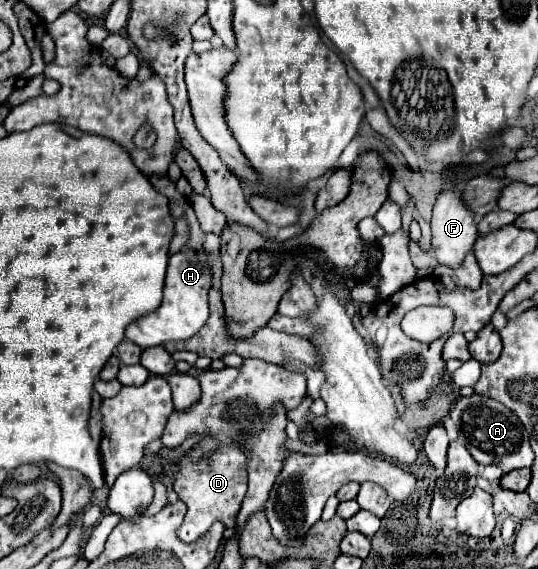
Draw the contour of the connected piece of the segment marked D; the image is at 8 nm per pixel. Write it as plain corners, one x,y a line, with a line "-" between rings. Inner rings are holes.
247,359
239,369
225,367
223,371
203,371
197,379
201,385
199,401
185,411
173,411
167,421
165,435
161,437
161,443
167,449
179,447
193,433
215,437
220,444
217,451
209,459
200,461
199,465
193,465
193,462
163,464
163,473
173,477
173,489
187,505
185,521
177,531
177,537
183,543
197,541
215,521
223,521
225,527
237,527
241,501
247,493
247,455
241,444
244,439
241,435
245,435
249,429
251,433
263,429
271,417
269,407
273,403
281,401
285,409
295,409
297,403
301,403
305,397
305,377
301,373
289,373
279,365
259,359
-
245,417
251,421
251,425
245,423

